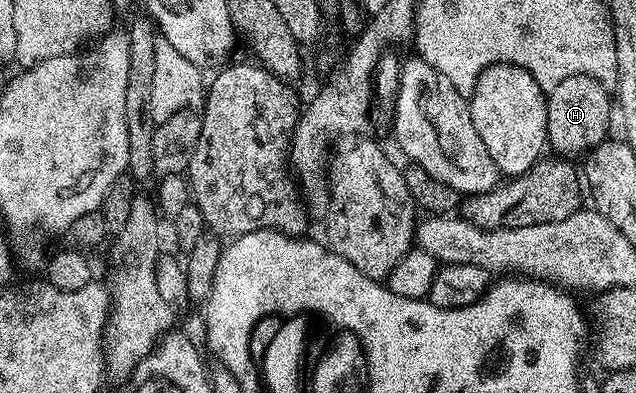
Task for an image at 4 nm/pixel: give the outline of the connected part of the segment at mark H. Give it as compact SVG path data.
M583 73L582 75L570 75L570 79L562 79L562 83L558 83L558 87L547 94L546 100L548 103L546 141L549 146L552 144L553 154L564 159L572 159L575 158L575 153L587 154L609 136L608 124L611 123L612 117L614 121L614 105L610 100L609 90L602 83L595 81L591 75Z

